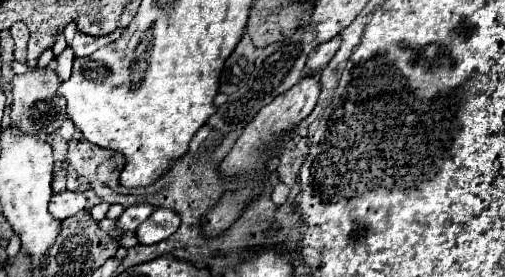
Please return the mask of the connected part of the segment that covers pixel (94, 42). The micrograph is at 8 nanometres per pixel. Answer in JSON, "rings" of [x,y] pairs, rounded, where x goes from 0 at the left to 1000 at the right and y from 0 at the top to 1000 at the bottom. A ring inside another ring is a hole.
{"rings":[[[137,83],[125,119],[129,119],[129,141],[133,141],[133,162],[149,184],[149,206],[176,206],[176,199],[188,191],[196,170],[204,170],[204,162],[224,155],[228,141],[236,141],[242,105],[232,101],[210,130],[188,134],[160,119],[160,112],[149,97],[149,83],[145,83],[145,90]]]}

